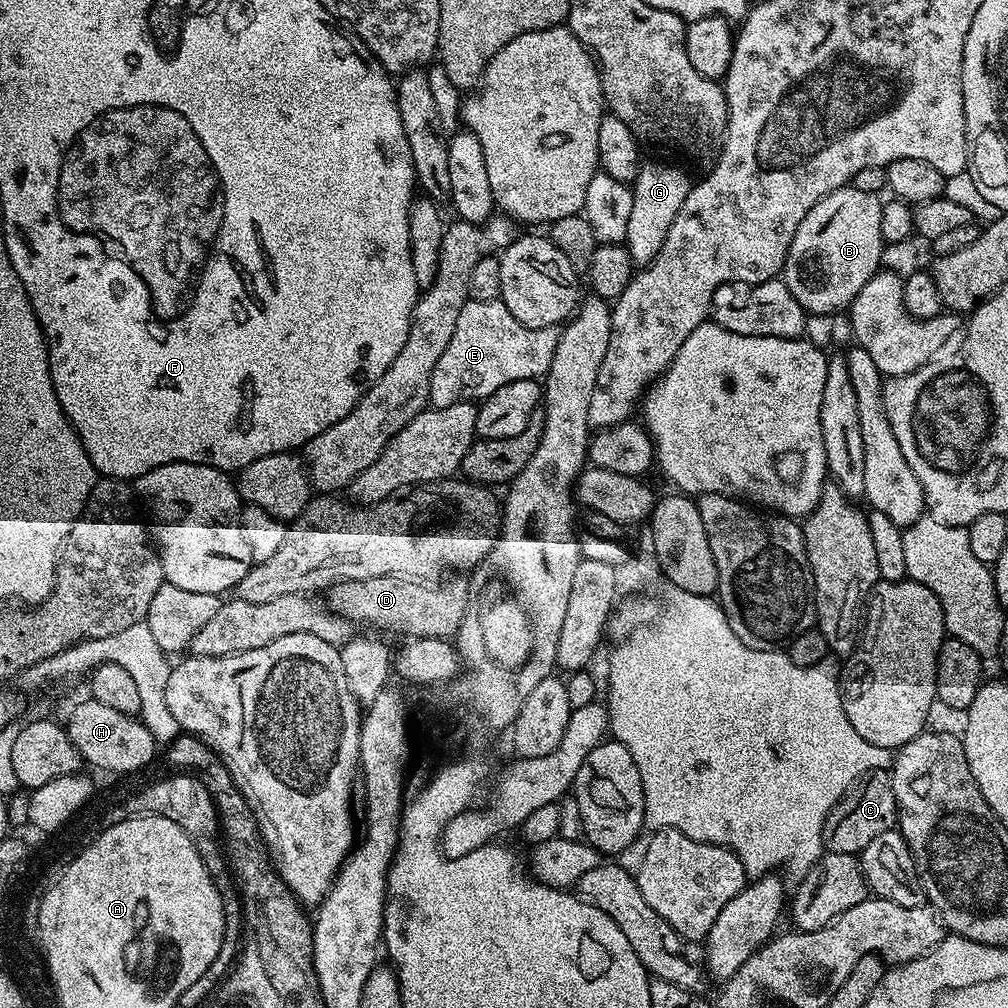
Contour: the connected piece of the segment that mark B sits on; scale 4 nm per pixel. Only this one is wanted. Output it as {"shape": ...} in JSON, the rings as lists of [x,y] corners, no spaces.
{"shape":[[[845,186],[826,194],[802,218],[802,226],[794,234],[790,242],[790,250],[784,259],[784,271],[782,279],[784,285],[794,294],[794,298],[802,307],[805,313],[813,316],[832,316],[849,307],[852,299],[870,282],[870,278],[878,271],[881,271],[880,259],[884,256],[886,245],[882,238],[882,210],[884,204],[881,197],[875,192],[866,190],[854,190]]]}

